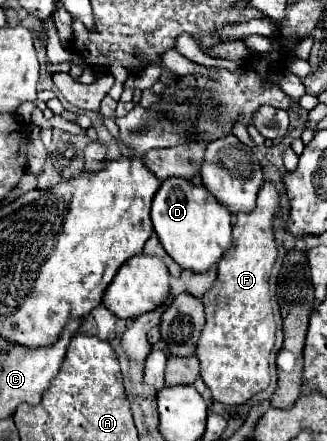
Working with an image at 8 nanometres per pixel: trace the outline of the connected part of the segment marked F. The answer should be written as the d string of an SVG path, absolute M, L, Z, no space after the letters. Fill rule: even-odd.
M264 183L258 191L256 207L234 217L232 245L218 263L214 287L202 295L206 325L194 355L200 361L200 377L212 391L212 397L226 405L242 405L270 383L268 357L274 347L276 323L268 295L268 277L278 255L272 231L276 211L278 191L272 183Z

